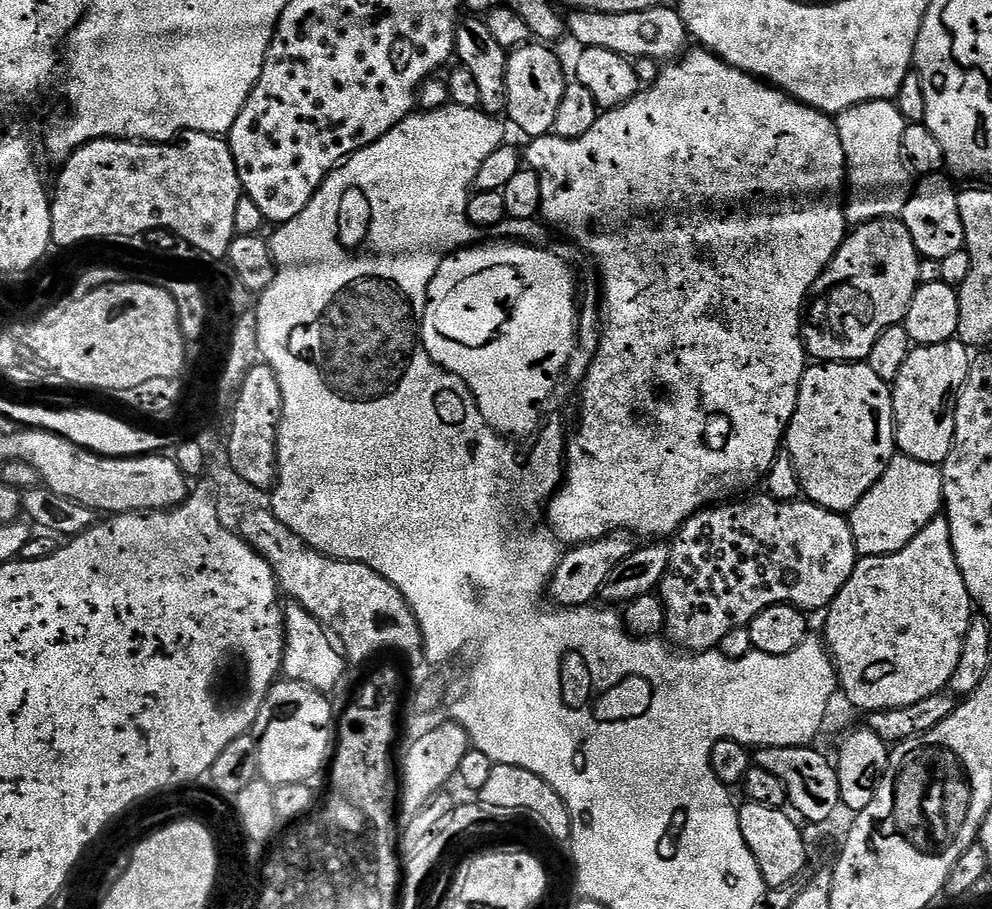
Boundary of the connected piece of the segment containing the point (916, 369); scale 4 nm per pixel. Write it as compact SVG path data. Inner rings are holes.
M959 338L941 344L921 344L913 347L906 362L902 362L902 370L898 370L898 378L891 385L891 390L896 415L896 447L903 455L918 462L943 465L956 440L956 400L960 397L960 391L968 377L969 363L970 348Z

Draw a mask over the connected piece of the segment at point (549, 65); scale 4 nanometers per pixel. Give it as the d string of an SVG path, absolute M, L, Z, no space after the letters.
M529 42L508 52L506 116L509 121L512 119L528 138L547 136L552 132L554 118L558 114L558 102L562 102L566 83L564 68L560 65L559 58L548 48L551 47L544 42Z

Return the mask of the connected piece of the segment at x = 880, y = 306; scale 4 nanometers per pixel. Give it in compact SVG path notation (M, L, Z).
M903 219L867 220L865 224L855 225L844 237L842 246L837 250L836 257L828 263L827 270L812 287L806 316L807 319L808 316L812 319L816 328L805 327L802 332L807 355L816 362L867 361L870 350L874 350L874 342L878 342L882 333L890 326L904 323L904 316L920 284L920 260L921 255L917 252Z

